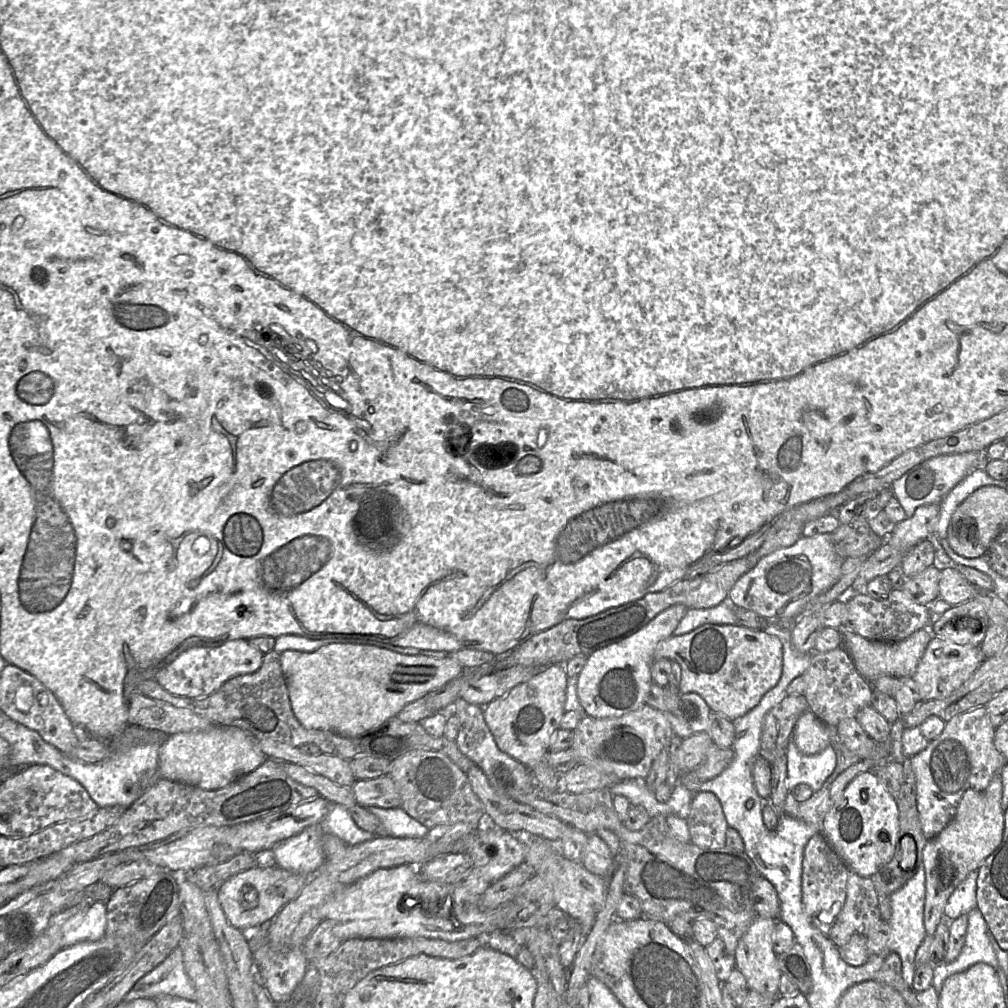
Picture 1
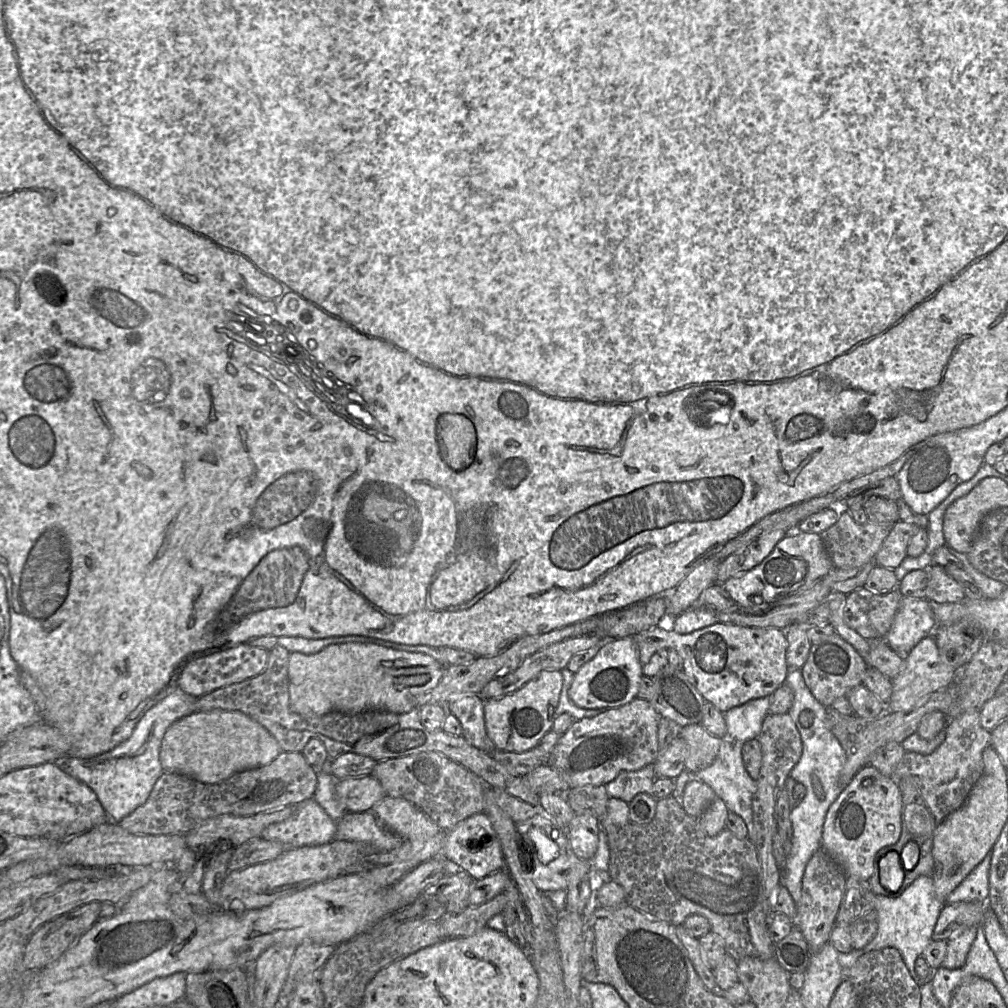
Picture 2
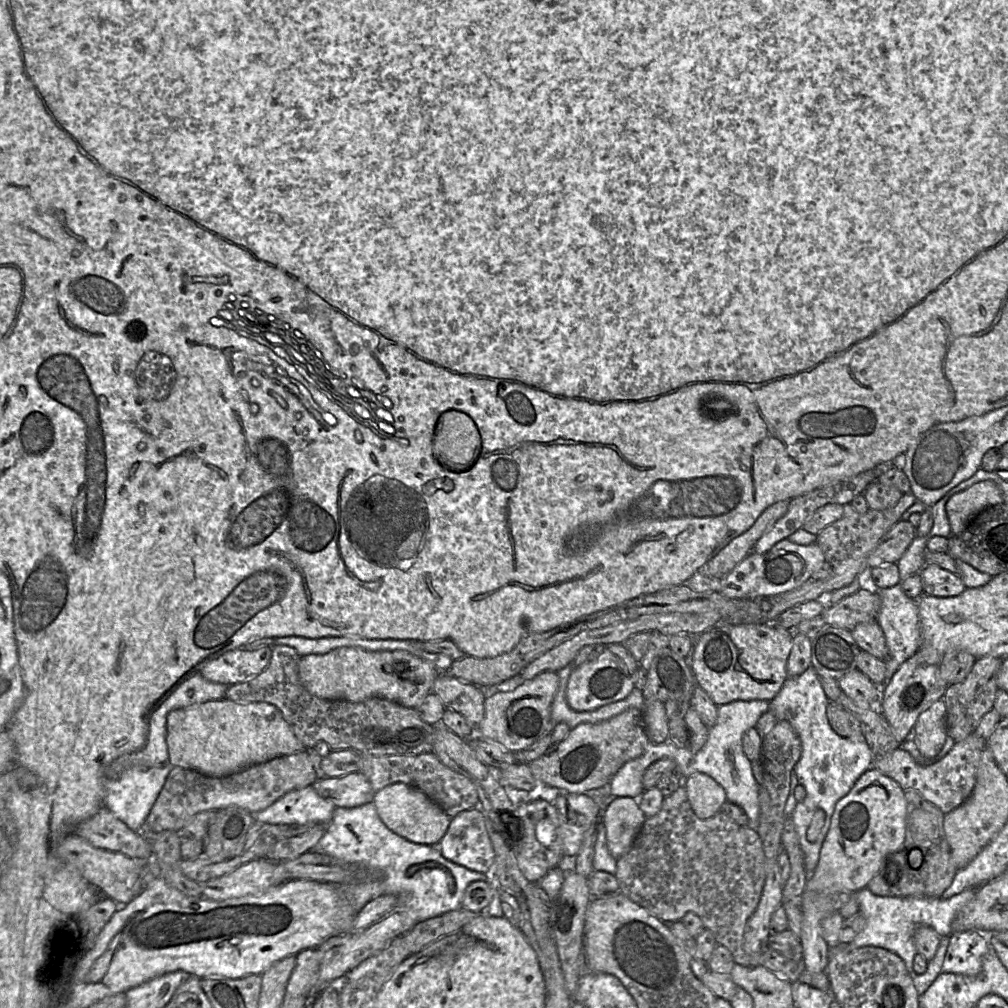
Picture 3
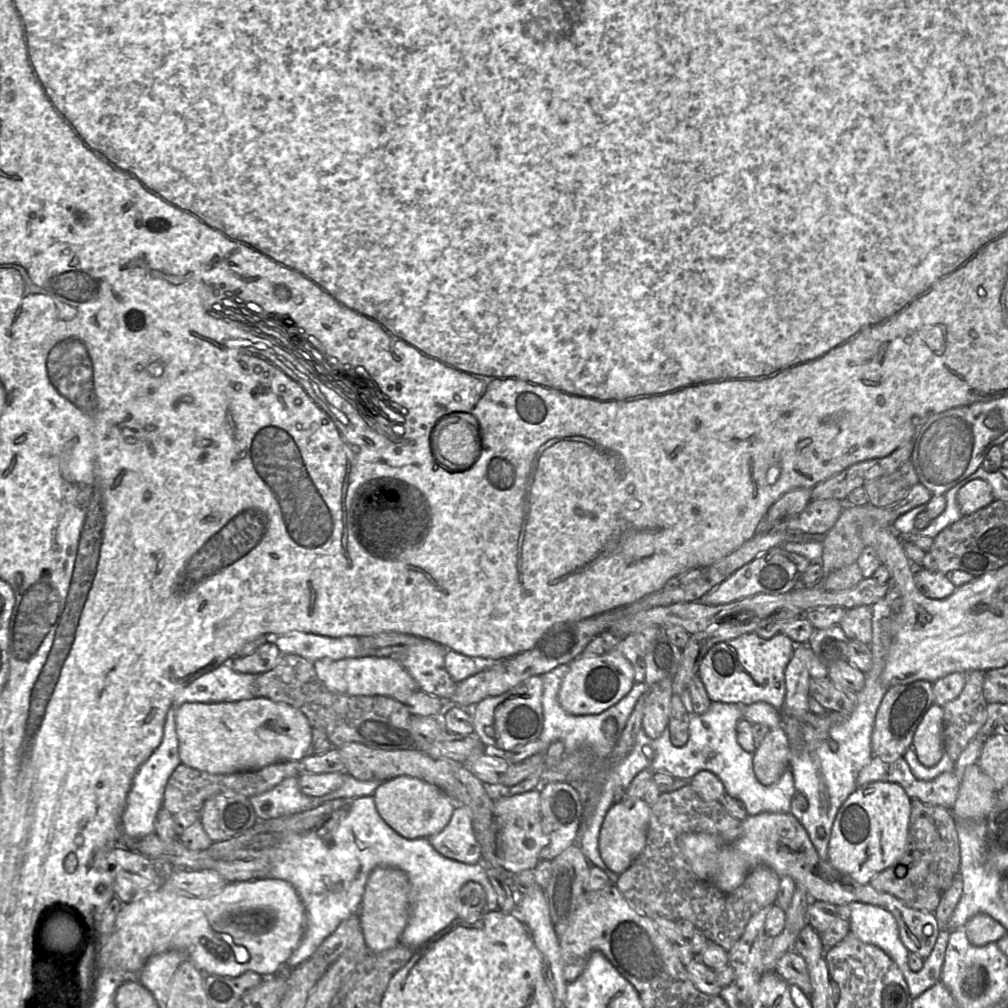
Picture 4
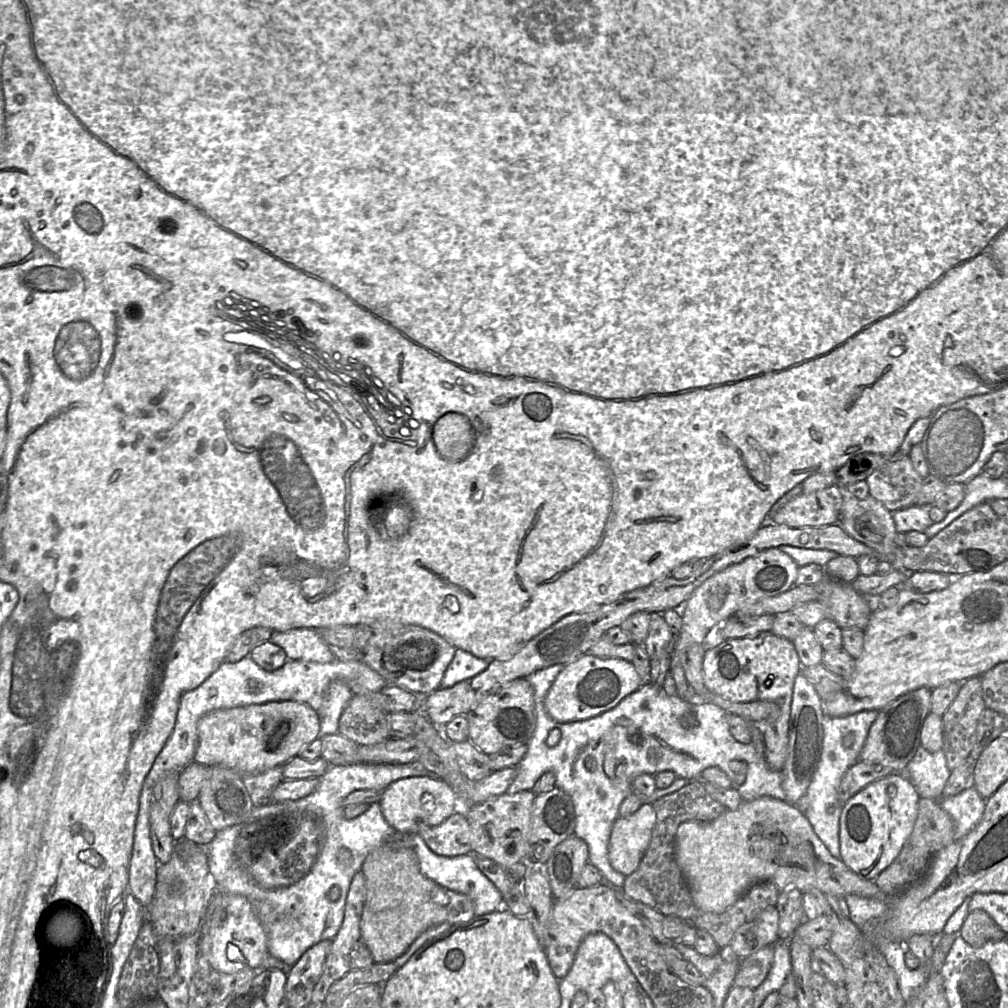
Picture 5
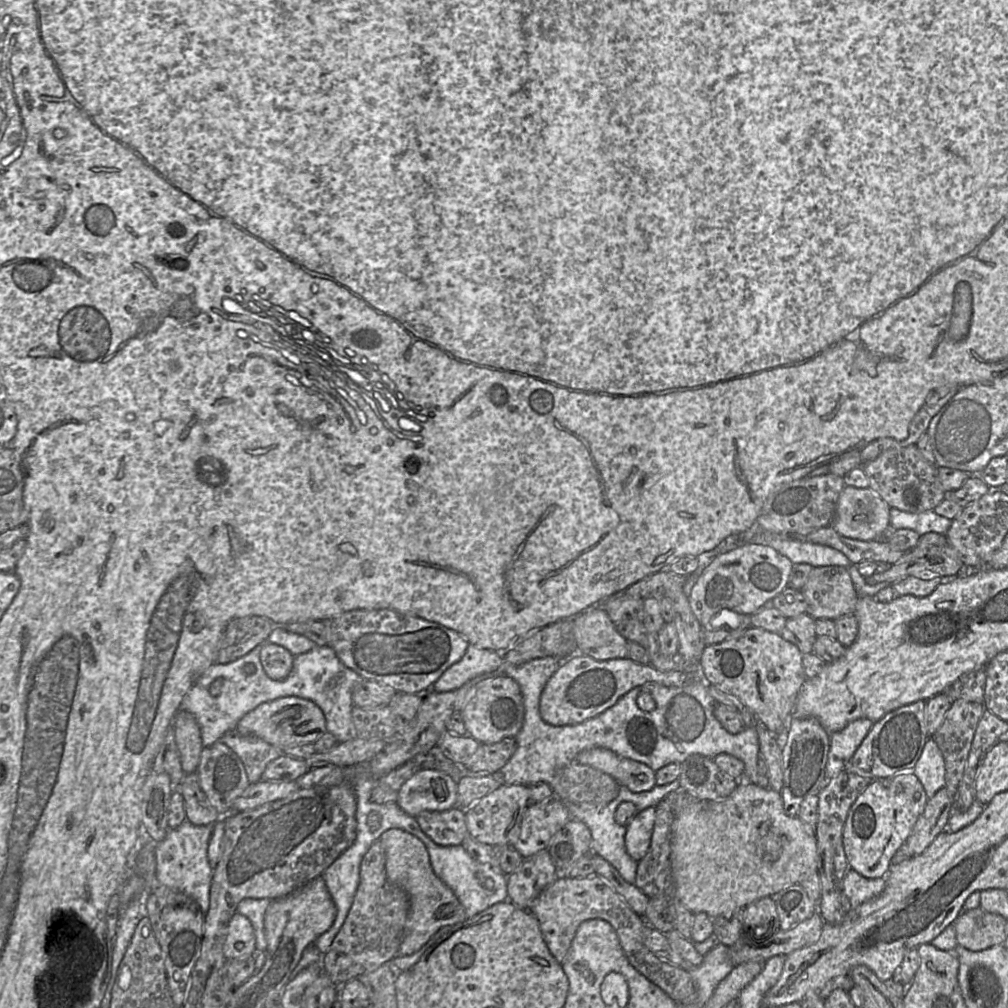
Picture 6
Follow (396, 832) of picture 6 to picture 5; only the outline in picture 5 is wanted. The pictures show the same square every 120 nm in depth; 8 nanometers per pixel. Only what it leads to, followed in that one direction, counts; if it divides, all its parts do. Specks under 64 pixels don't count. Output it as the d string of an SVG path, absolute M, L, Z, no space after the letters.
M381 845L371 851L361 868L366 880L366 900L360 921L363 942L369 949L375 963L393 962L427 929L448 923L455 925L467 922L475 916L475 904L471 897L449 890L426 878L419 869L413 850Z

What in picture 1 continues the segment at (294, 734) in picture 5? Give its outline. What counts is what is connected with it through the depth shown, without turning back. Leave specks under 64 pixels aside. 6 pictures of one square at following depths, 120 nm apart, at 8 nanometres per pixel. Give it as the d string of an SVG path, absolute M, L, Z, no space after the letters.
M215 725L203 731L167 736L160 747L158 768L160 777L204 790L217 790L254 771L266 759L258 739L251 733L237 727Z

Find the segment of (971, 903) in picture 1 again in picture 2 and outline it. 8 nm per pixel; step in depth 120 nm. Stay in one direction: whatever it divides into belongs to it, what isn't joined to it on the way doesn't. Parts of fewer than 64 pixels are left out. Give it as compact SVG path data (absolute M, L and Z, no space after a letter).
M991 852L947 897L947 903L986 903L989 895L989 869Z

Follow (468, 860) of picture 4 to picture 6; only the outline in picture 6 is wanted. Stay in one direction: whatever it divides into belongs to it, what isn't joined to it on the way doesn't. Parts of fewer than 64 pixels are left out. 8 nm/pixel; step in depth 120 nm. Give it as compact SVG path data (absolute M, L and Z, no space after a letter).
M454 806L446 811L423 811L417 817L421 830L440 846L461 845L468 836L464 810Z

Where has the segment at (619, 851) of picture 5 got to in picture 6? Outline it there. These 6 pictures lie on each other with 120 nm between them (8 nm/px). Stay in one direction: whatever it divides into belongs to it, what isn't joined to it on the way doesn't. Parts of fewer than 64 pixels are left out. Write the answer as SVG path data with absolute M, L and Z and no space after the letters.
M656 808L637 812L626 825L625 848L631 858L640 861L647 853L655 824Z

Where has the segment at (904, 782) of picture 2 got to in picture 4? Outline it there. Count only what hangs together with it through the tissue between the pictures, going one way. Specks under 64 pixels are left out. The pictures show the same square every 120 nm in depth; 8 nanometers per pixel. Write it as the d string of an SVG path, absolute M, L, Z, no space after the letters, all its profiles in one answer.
M911 799L911 814L904 852L891 866L877 873L869 884L877 891L891 894L910 908L935 912L941 895L960 870L960 845L956 819L942 806Z

